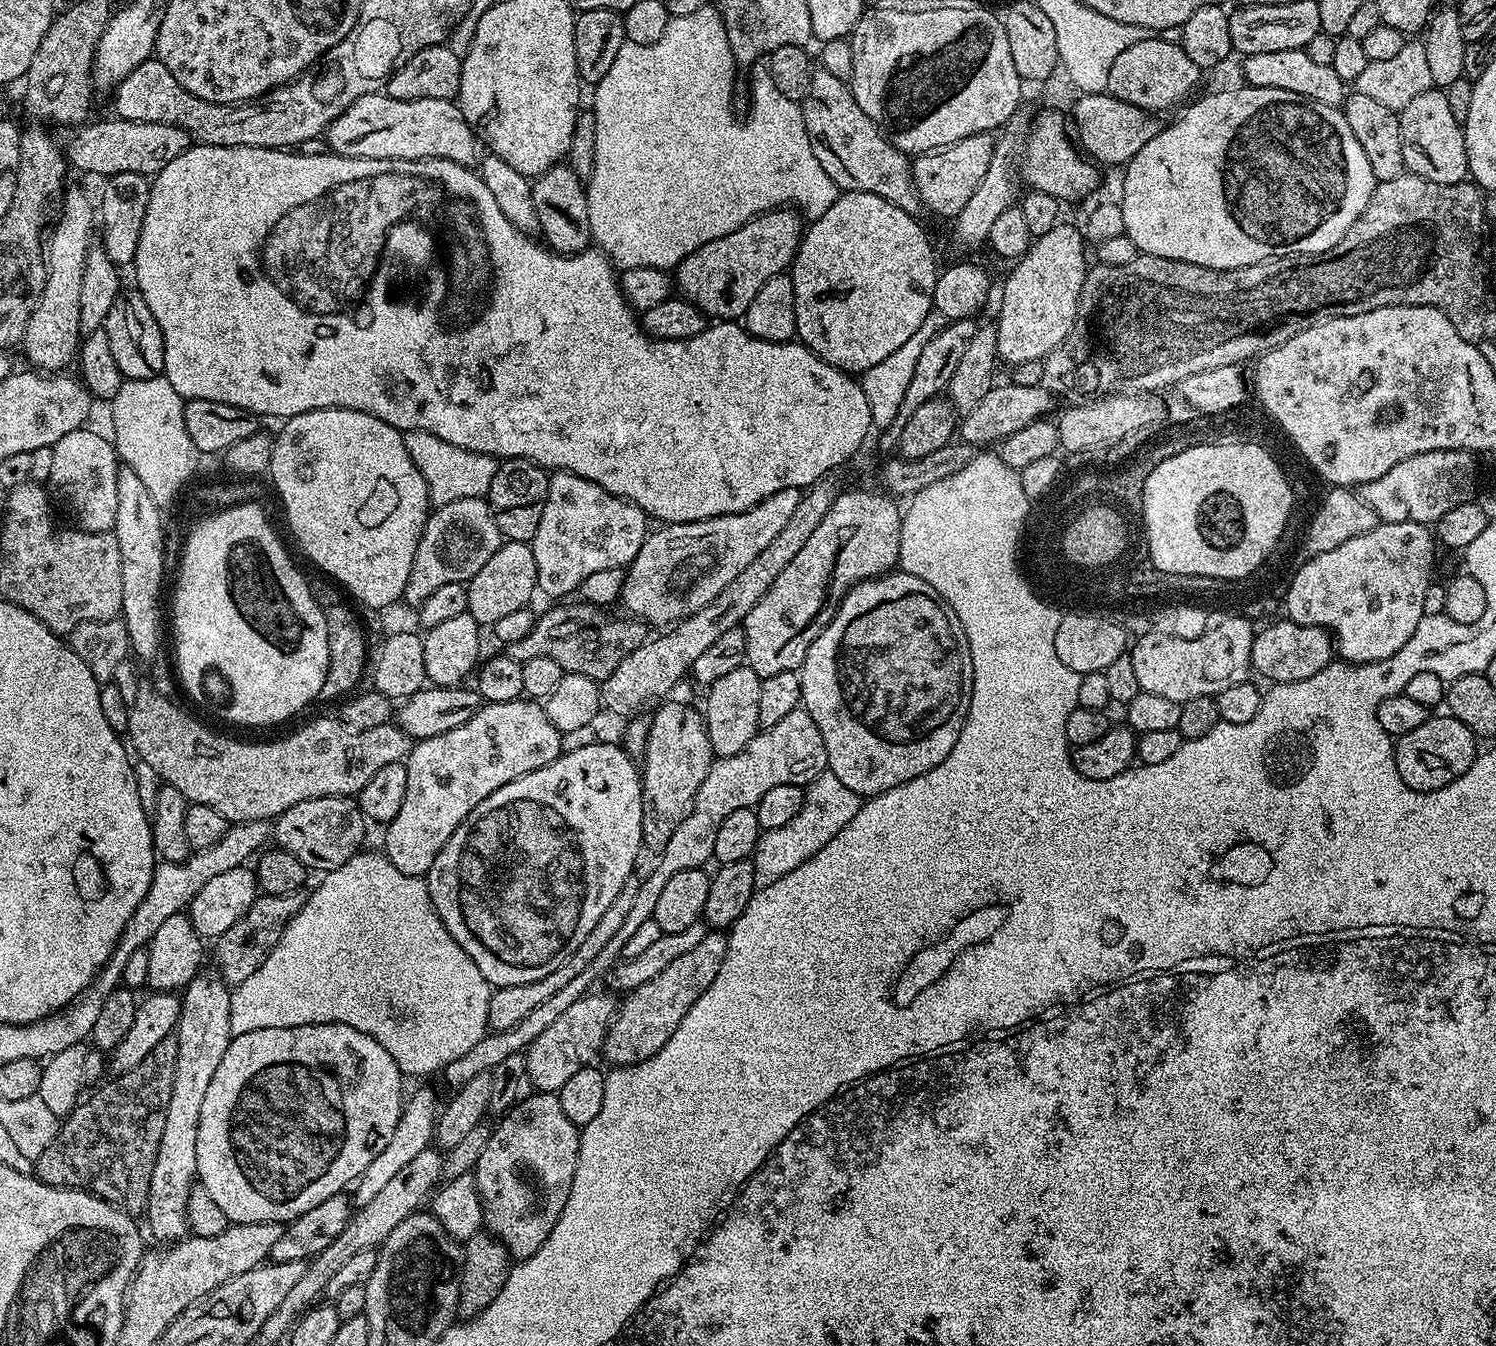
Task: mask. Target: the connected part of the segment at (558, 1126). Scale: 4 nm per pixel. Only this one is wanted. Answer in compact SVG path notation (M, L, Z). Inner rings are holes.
M539 1090L531 1094L533 1096L525 1095L499 1117L500 1125L493 1127L474 1169L484 1211L483 1227L488 1235L495 1236L506 1246L509 1257L516 1262L530 1258L530 1254L550 1238L550 1230L554 1230L554 1222L558 1222L562 1206L566 1206L566 1198L570 1198L570 1186L580 1157L581 1129L562 1114L559 1095Z

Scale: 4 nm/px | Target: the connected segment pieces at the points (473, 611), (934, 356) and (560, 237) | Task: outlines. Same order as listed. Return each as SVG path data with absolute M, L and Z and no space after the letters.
M517 540L501 543L494 558L474 574L474 578L467 581L468 613L482 626L492 626L501 621L506 614L514 610L522 610L532 604L532 595L537 595L536 579L538 570L534 562L531 543L523 544Z
M975 319L954 320L945 323L944 329L934 334L926 346L922 346L922 354L918 356L918 362L914 368L914 378L910 380L910 386L902 394L902 402L896 411L896 417L883 429L880 436L880 444L884 448L895 449L902 438L902 426L906 426L908 416L918 410L927 400L937 399L941 394L947 393L950 378L954 378L954 370L962 359L970 338L974 338L978 324Z
M561 162L532 180L534 210L538 210L539 235L543 243L558 256L578 256L589 251L592 244L588 193L585 181L578 173Z

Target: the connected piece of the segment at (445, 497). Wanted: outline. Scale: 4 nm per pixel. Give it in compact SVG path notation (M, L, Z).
M410 430L404 433L404 441L414 466L418 466L422 478L426 478L428 499L433 505L439 506L467 496L487 497L490 482L494 482L497 457L478 454L462 446L442 442L442 438L438 438L433 432L422 430Z

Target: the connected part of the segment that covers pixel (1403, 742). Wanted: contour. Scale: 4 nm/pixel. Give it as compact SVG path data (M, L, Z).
M1429 715L1428 720L1422 722L1422 726L1418 726L1418 730L1410 730L1410 734L1395 741L1398 774L1402 774L1402 782L1406 782L1411 791L1435 792L1442 786L1462 778L1462 774L1470 770L1470 766L1477 758L1477 737L1452 715L1443 715Z

